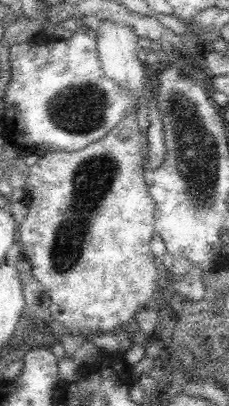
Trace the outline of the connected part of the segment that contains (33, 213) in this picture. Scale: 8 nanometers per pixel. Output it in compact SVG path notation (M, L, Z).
M101 23L97 37L97 52L104 75L115 81L120 87L135 93L130 111L126 117L111 129L102 139L74 153L66 151L48 151L38 161L27 168L29 177L24 185L26 199L24 204L28 212L21 223L20 243L23 245L22 257L31 265L31 274L42 284L42 289L51 297L48 309L50 327L59 336L67 336L71 329L81 329L87 336L103 333L115 333L122 323L134 319L138 309L152 304L156 287L160 279L156 256L152 254L152 235L154 232L154 201L145 182L145 170L142 166L142 143L136 121L136 110L147 95L144 68L138 60L138 36L124 23Z

